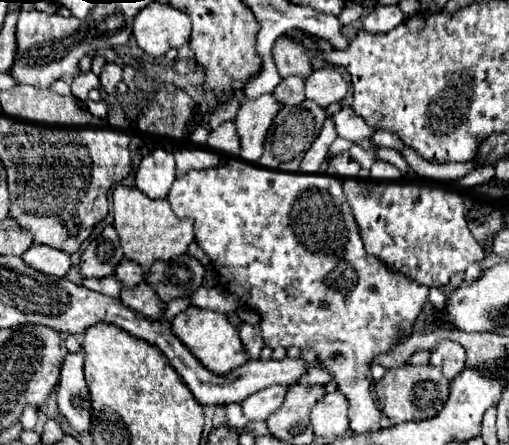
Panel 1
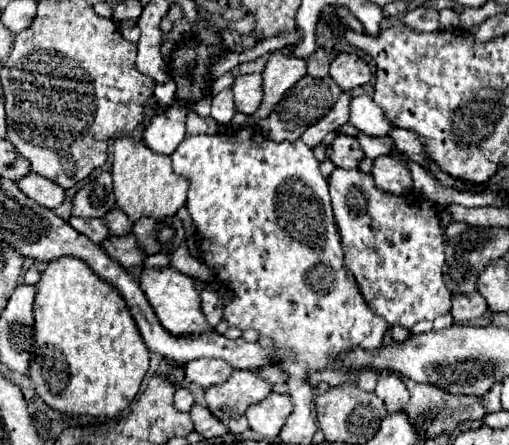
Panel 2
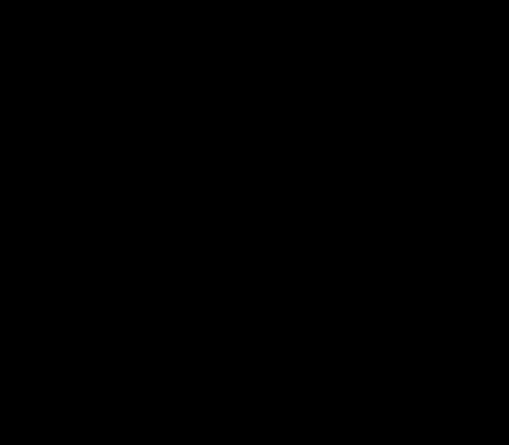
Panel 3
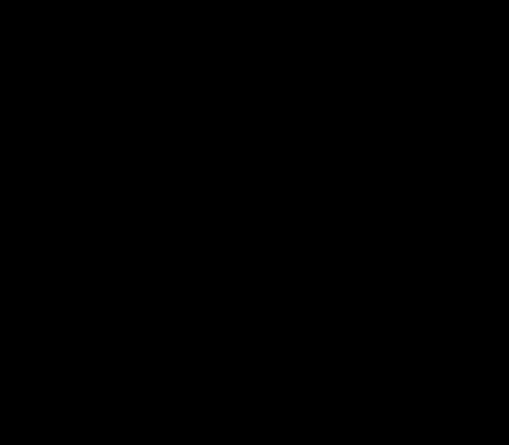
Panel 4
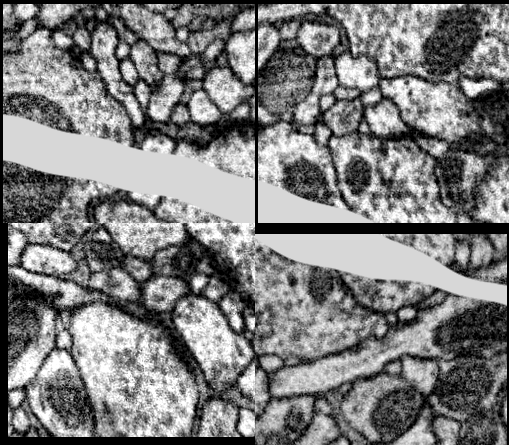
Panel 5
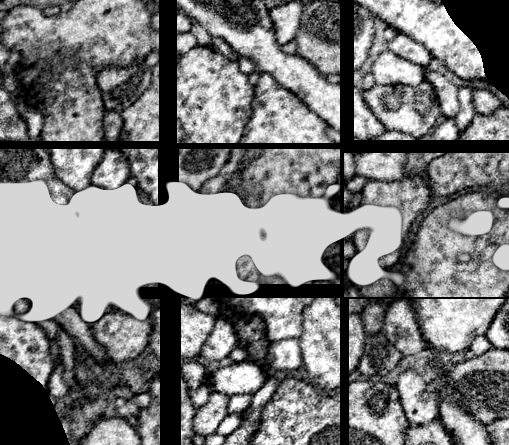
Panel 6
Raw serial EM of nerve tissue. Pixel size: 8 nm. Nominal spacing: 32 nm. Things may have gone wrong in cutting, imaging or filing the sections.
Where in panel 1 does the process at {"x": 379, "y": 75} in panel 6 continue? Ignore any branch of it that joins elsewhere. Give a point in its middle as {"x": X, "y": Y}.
{"x": 329, "y": 417}

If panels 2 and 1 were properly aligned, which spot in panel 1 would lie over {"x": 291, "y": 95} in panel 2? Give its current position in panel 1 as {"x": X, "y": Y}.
{"x": 274, "y": 129}

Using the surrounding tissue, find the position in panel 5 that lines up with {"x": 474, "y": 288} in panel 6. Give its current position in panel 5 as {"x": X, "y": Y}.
{"x": 112, "y": 373}

